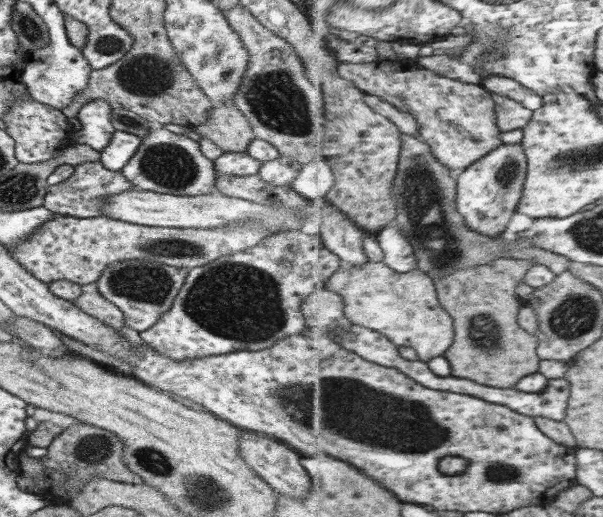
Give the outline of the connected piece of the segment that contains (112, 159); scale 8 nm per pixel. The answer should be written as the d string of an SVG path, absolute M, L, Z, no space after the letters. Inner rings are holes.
M116 131L110 139L110 143L101 152L101 164L107 170L122 171L130 158L136 154L142 138L125 131Z

